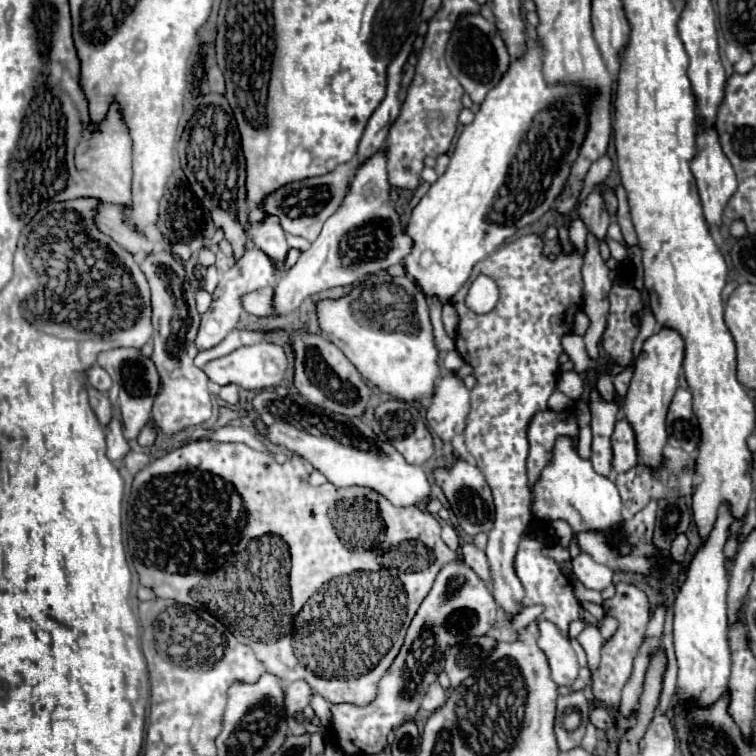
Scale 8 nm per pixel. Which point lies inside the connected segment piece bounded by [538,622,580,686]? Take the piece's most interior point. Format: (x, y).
(563, 663)

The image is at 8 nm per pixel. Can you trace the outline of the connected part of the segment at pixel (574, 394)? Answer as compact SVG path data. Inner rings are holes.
M576 370L562 372L558 378L558 390L564 392L566 396L570 396L572 400L580 400L580 396L584 392L584 376Z

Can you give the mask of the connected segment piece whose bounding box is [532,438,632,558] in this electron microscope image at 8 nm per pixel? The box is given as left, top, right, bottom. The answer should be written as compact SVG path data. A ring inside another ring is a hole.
M570 438L556 440L552 462L550 466L544 468L540 480L532 490L532 514L546 524L562 518L572 526L574 536L568 546L568 552L572 554L572 558L580 554L580 546L578 546L580 532L604 534L608 538L608 544L616 548L620 556L626 556L632 550L632 544L628 542L628 534L624 534L622 530L624 516L622 516L622 502L620 502L616 484L610 478L596 474L590 460L582 460L578 456Z

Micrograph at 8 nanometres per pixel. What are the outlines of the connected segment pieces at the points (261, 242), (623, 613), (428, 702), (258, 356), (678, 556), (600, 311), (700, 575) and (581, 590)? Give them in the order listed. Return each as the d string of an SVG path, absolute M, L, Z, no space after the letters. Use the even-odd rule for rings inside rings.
M254 208L250 212L250 224L246 230L248 230L250 240L254 240L256 246L264 250L274 262L284 260L288 252L288 244L286 244L284 230L280 228L280 222L276 216L264 218L264 214L258 208Z
M616 584L616 594L612 598L604 600L602 606L604 606L606 616L612 616L618 620L618 630L602 648L600 666L592 674L592 692L594 692L596 700L602 700L610 706L618 706L620 698L622 698L622 688L632 674L632 662L644 642L646 624L650 620L650 606L648 606L646 594L632 584Z
M432 682L424 700L422 700L422 708L428 712L434 712L436 708L440 708L446 702L446 690L440 686L440 682Z
M260 342L254 346L246 346L246 348L238 348L232 354L218 358L210 364L204 366L204 372L208 374L208 378L216 384L228 384L234 382L246 390L262 390L262 388L274 388L280 384L284 372L286 372L286 354L278 344L270 344L270 342Z
M680 534L680 536L676 536L676 540L672 542L672 558L674 558L674 560L678 560L678 562L682 562L682 560L685 560L687 548L688 538L686 535Z
M586 236L586 254L582 266L582 280L584 280L584 312L590 318L590 328L584 336L586 350L590 358L598 358L600 352L600 336L608 316L608 292L612 288L610 270L606 268L600 256L600 240Z
M724 502L718 510L718 518L712 532L700 544L694 560L690 562L688 578L684 586L680 588L680 592L676 594L676 604L674 604L674 648L676 648L676 660L678 660L676 692L680 700L696 700L702 706L708 706L722 696L724 688L728 686L730 670L732 670L732 652L728 646L728 622L726 622L726 594L728 594L728 582L730 582L730 566L728 566L728 556L724 554L724 546L728 538L732 536L730 526L734 522L736 518L732 516L728 502Z
M572 578L572 586L574 586L574 594L580 602L596 602L602 604L602 596L596 590L588 590L582 582L576 582L576 578Z

